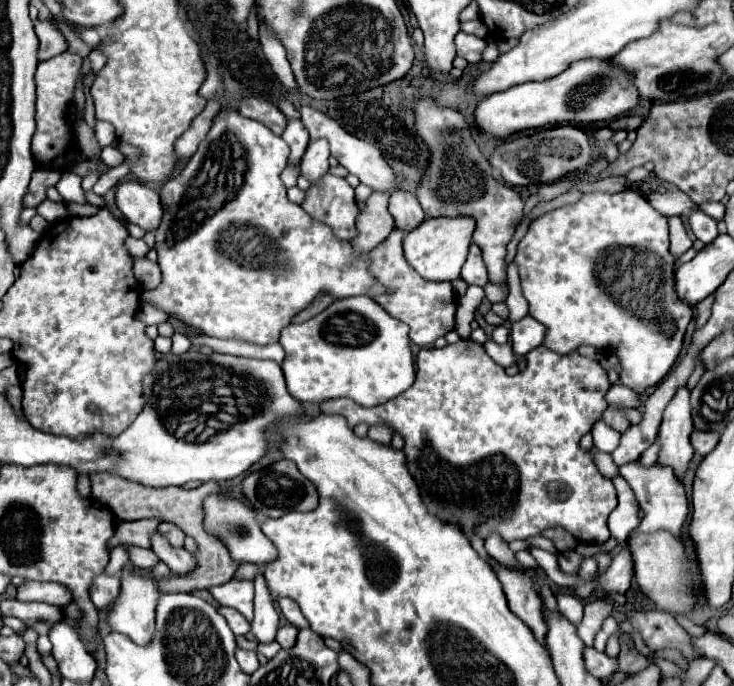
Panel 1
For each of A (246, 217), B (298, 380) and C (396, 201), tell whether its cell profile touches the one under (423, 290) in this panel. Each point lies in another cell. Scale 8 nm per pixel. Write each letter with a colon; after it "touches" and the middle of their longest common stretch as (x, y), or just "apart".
A: touches (375, 278)
B: touches (395, 319)
C: touches (401, 229)

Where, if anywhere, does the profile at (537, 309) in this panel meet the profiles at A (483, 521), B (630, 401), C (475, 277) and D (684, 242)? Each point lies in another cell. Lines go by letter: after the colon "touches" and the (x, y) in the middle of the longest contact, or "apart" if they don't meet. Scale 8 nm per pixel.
A: touches (556, 351)
B: touches (629, 388)
C: apart
D: touches (669, 239)

